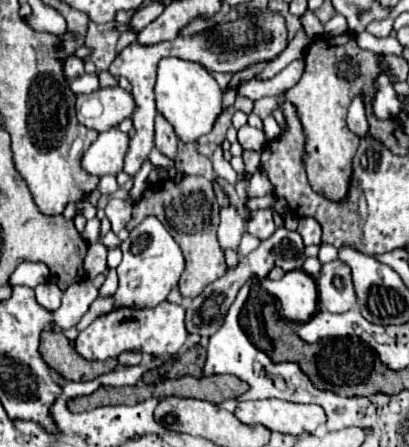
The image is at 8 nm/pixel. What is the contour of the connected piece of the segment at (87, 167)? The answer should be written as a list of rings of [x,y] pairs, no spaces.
[[[118,127],[108,129],[106,133],[98,133],[98,139],[84,151],[82,169],[96,177],[120,173],[124,153],[128,151],[128,141],[128,135]]]

